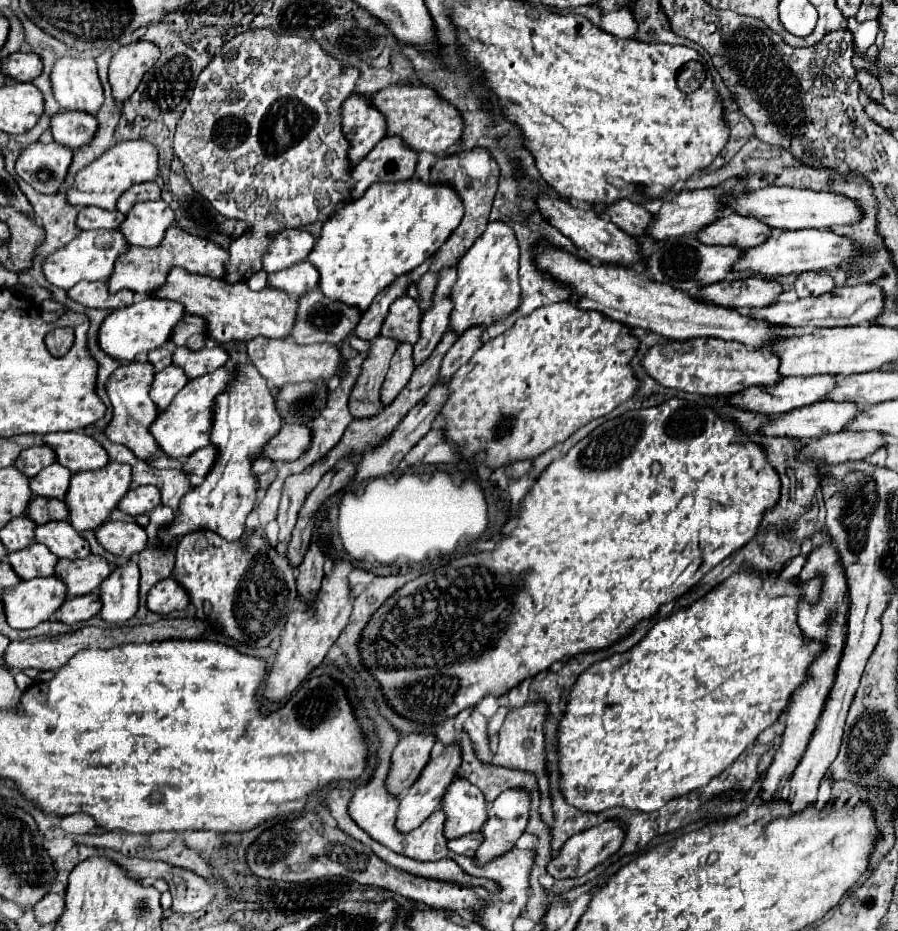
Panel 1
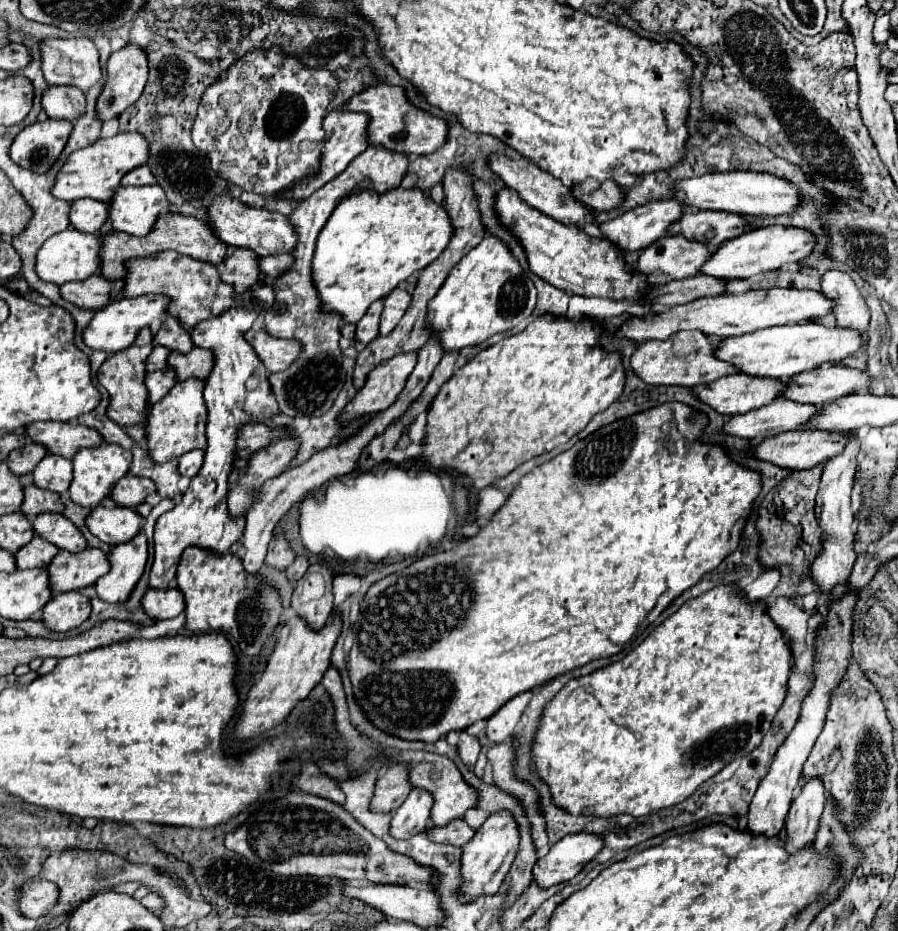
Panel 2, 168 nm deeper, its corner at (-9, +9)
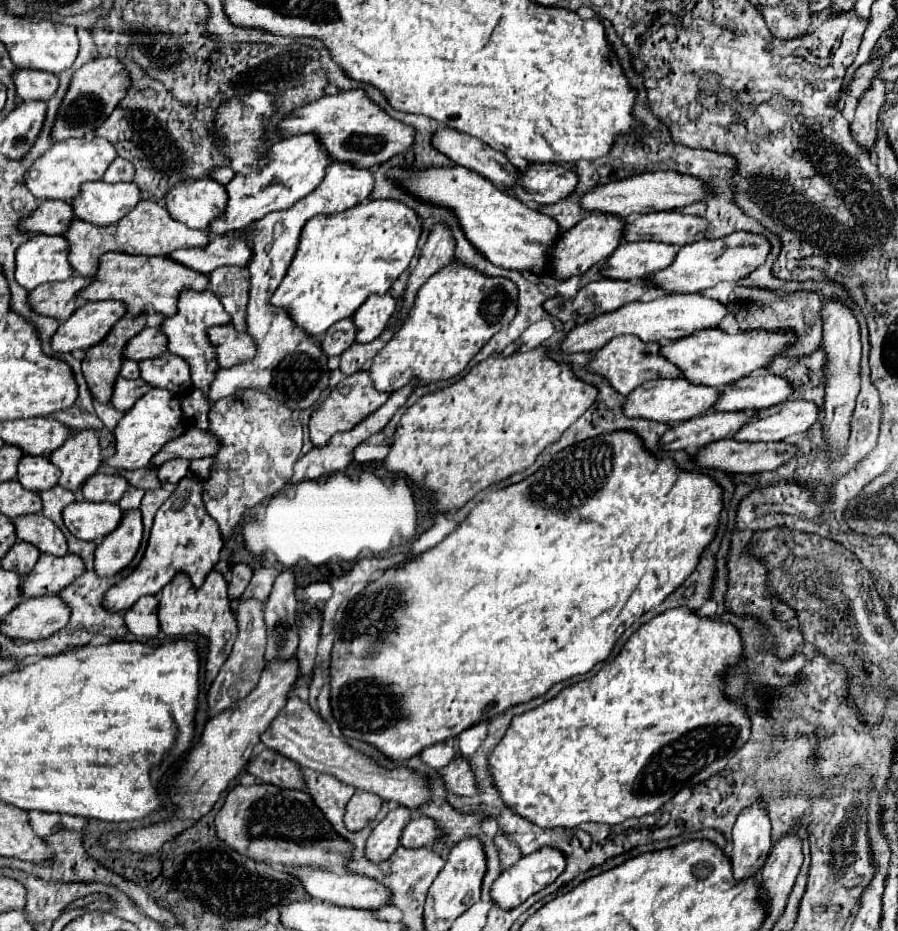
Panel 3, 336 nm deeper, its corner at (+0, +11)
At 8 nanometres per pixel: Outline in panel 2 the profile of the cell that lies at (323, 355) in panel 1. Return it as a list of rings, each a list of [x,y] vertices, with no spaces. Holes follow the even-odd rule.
[[[250,329],[250,331],[246,331],[244,337],[254,347],[256,355],[262,359],[262,363],[266,365],[266,369],[270,373],[286,371],[296,361],[296,357],[302,353],[300,341],[270,337],[270,333],[266,333],[266,331]]]

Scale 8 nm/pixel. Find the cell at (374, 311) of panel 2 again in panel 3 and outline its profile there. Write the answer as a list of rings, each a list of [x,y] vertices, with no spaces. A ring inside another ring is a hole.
[[[343,319],[337,325],[329,327],[329,331],[321,341],[321,351],[327,357],[335,357],[341,355],[353,341],[355,341],[355,325],[351,319]]]

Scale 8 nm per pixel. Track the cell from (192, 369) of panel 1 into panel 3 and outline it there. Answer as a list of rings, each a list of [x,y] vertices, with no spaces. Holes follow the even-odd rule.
[[[161,353],[153,359],[145,359],[139,363],[139,371],[145,383],[167,389],[171,395],[177,395],[177,399],[185,397],[193,389],[189,365],[183,359],[177,359],[177,355],[165,357],[165,353]]]

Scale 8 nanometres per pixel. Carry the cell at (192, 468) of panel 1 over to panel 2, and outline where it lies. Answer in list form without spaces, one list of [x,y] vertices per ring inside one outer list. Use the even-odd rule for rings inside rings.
[[[194,449],[194,451],[190,451],[190,453],[180,457],[180,467],[178,469],[182,469],[182,475],[194,477],[200,471],[202,461],[204,461],[204,451],[202,449]]]

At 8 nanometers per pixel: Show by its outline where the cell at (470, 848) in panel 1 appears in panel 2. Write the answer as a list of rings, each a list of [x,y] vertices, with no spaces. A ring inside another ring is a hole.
[[[464,819],[450,821],[450,825],[432,827],[430,829],[430,837],[434,837],[434,841],[438,841],[438,843],[450,843],[450,845],[456,845],[456,847],[468,845],[470,839],[474,837],[474,833],[476,831]]]

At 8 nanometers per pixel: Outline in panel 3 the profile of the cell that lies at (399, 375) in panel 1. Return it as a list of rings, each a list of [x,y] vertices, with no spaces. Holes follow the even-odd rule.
[[[357,371],[355,375],[345,377],[343,381],[339,381],[339,385],[335,389],[331,389],[329,397],[311,413],[309,437],[311,437],[313,447],[323,447],[323,445],[329,443],[329,439],[335,433],[353,429],[365,417],[375,413],[387,399],[389,399],[389,395],[381,395],[379,391],[373,391],[373,383],[369,383],[369,373],[367,371]]]

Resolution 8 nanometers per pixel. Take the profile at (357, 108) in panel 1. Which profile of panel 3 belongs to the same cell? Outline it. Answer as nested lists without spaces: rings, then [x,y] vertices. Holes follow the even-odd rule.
[[[307,133],[307,135],[295,135],[273,143],[267,149],[267,163],[253,169],[247,175],[235,173],[235,177],[231,179],[233,171],[229,171],[229,165],[213,167],[209,171],[209,177],[219,181],[221,185],[227,183],[225,185],[227,207],[223,215],[209,225],[209,233],[225,235],[231,231],[239,231],[251,225],[253,221],[259,221],[267,213],[289,209],[299,199],[307,197],[321,183],[321,175],[325,175],[325,167],[329,167],[331,163],[333,161],[325,157],[325,151],[321,151],[321,145],[317,143],[315,135]]]

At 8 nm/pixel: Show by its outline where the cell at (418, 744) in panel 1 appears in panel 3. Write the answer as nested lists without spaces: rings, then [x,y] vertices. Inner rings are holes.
[[[355,791],[355,795],[351,797],[351,801],[347,803],[347,811],[345,811],[345,827],[349,831],[361,831],[365,825],[369,825],[375,815],[381,809],[381,797],[367,793],[367,791]]]

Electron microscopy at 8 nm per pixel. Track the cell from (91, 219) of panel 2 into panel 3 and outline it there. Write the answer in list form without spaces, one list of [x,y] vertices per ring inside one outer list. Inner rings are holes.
[[[43,201],[35,211],[31,211],[25,219],[21,219],[19,229],[25,233],[61,235],[65,227],[69,227],[71,219],[73,219],[73,211],[69,211],[69,203]]]

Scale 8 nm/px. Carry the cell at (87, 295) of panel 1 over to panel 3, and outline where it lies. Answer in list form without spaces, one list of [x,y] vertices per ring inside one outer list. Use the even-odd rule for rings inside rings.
[[[71,275],[63,283],[43,283],[41,287],[35,287],[27,295],[27,303],[31,305],[33,311],[39,315],[53,317],[57,321],[69,319],[73,309],[77,309],[77,299],[75,293],[83,287],[93,283],[93,277],[83,277],[83,275]]]

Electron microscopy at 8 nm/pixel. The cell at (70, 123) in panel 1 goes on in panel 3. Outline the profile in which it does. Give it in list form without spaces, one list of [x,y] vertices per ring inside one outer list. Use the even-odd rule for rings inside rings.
[[[17,67],[11,73],[11,77],[13,77],[13,83],[15,83],[17,95],[23,101],[29,101],[29,99],[47,101],[57,91],[57,77],[53,73],[47,73],[47,71]]]

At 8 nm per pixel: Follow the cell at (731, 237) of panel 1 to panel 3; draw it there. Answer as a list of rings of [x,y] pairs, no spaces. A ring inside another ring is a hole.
[[[659,211],[653,215],[639,215],[637,219],[627,219],[623,227],[623,239],[625,241],[659,241],[659,243],[683,247],[685,243],[701,239],[703,231],[705,231],[705,219],[701,217],[683,215],[677,211]]]

